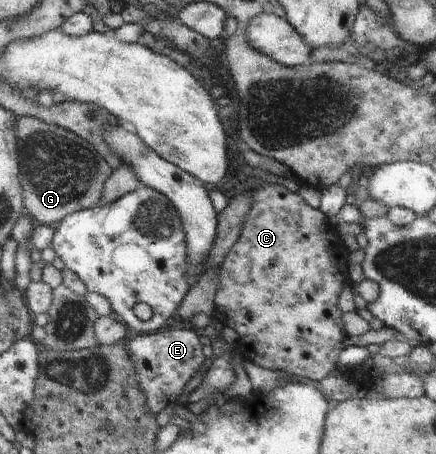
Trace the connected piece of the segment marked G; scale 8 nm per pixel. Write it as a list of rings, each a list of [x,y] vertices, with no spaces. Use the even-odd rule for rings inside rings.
[[[37,117],[17,118],[20,180],[28,214],[42,225],[56,226],[68,214],[90,209],[99,203],[104,184],[111,176],[108,162],[79,135],[46,123]],[[53,156],[61,156],[55,160]]]

